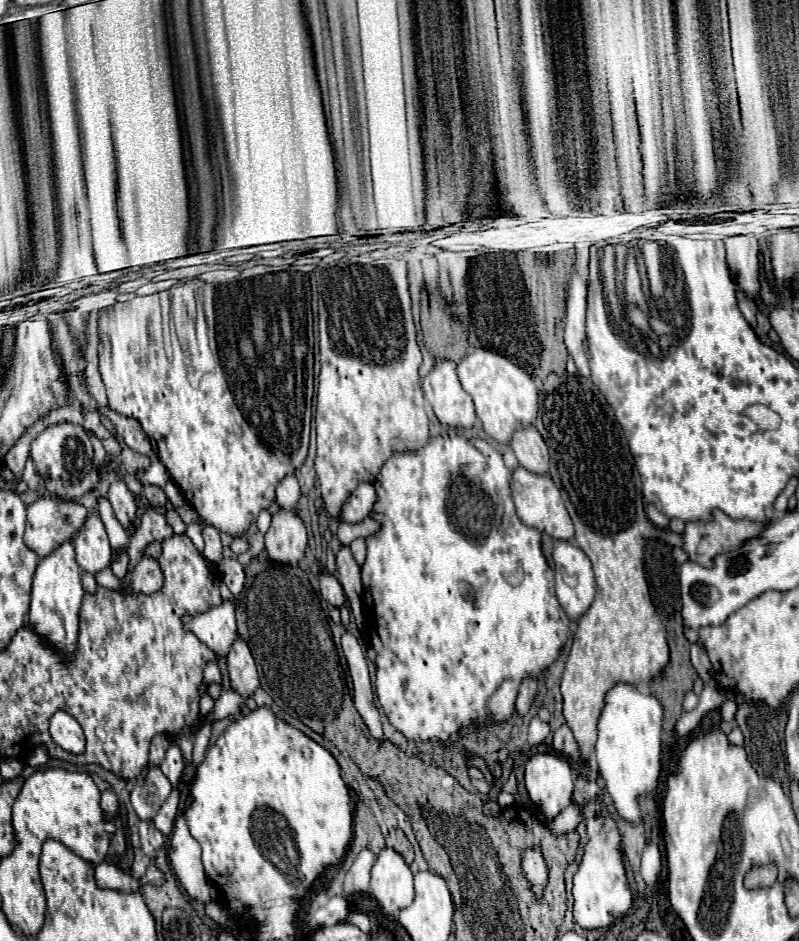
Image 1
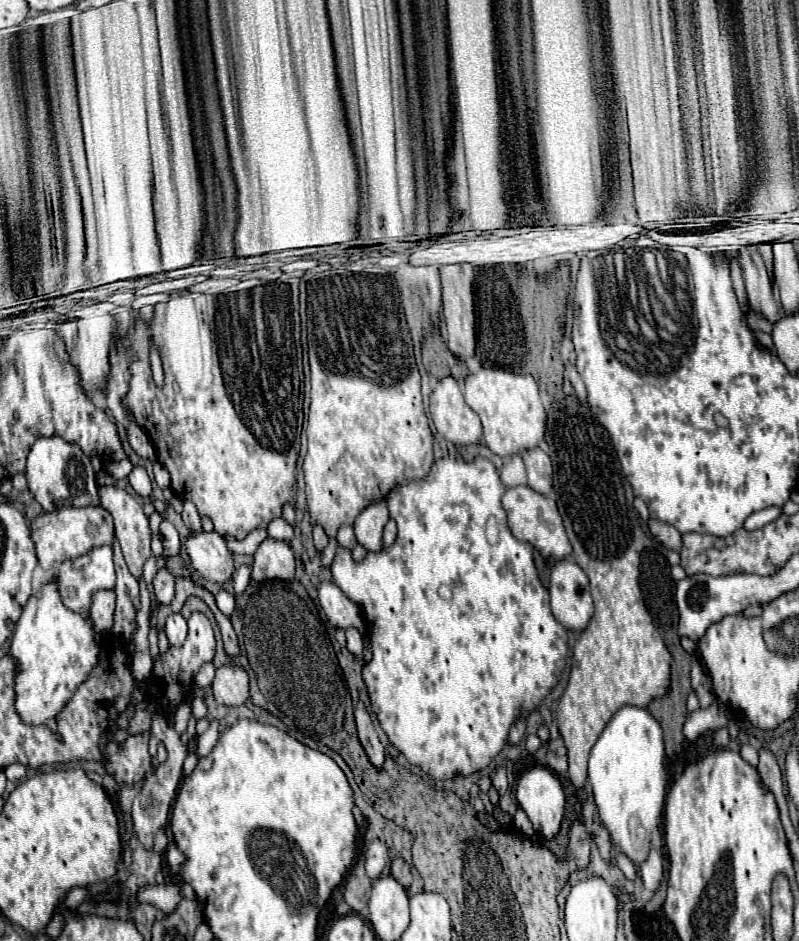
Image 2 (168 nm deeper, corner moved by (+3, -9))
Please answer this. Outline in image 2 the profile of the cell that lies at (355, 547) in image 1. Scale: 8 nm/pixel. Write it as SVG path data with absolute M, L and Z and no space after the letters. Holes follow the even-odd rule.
M385 501L371 503L357 519L355 519L355 535L357 541L367 551L381 551L383 549L383 529L389 521L389 511Z

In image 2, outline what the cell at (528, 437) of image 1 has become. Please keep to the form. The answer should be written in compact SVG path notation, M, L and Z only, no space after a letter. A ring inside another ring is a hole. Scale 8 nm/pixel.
M535 447L523 451L521 457L527 467L527 485L537 493L549 495L553 491L553 469L551 469L549 455L543 449Z

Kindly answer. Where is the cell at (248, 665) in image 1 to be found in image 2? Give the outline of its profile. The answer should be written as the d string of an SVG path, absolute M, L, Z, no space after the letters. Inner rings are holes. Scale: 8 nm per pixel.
M225 665L217 669L211 689L219 705L239 707L249 699L249 677L245 669L237 665Z

